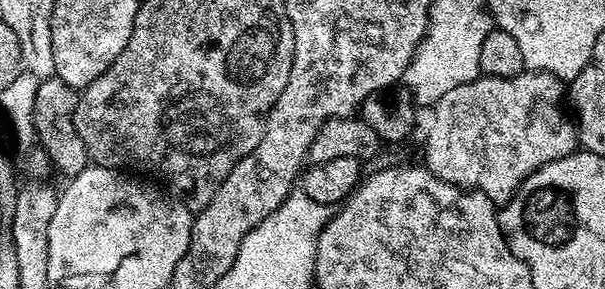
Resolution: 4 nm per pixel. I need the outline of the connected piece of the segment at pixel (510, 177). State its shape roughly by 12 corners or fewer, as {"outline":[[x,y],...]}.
{"outline":[[551,73],[434,105],[425,168],[505,203],[579,148]]}

